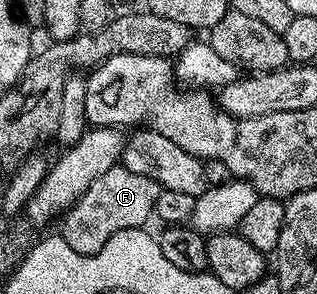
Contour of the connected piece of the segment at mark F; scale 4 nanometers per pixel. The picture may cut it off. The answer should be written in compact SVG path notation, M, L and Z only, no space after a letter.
M115 165L104 173L104 177L96 177L92 185L79 197L74 205L65 212L60 234L76 253L95 255L116 233L133 227L145 228L146 222L154 215L154 206L158 200L159 185L152 177L140 177L140 173L132 173L128 168Z

